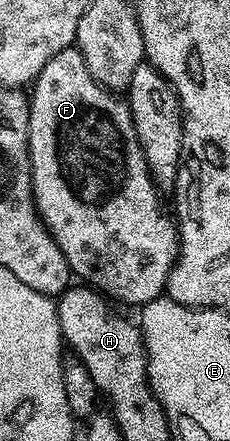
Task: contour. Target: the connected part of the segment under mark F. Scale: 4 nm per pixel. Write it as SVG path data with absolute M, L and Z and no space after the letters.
M71 47L52 55L48 63L40 71L40 75L32 82L34 93L30 98L30 184L34 191L34 206L38 208L38 215L46 224L46 230L54 236L54 242L66 257L71 274L79 282L93 287L107 298L115 297L118 301L127 301L130 305L141 307L149 301L166 293L166 280L169 279L174 263L178 260L178 226L173 216L166 217L164 210L158 206L160 190L155 185L148 163L144 159L144 151L136 133L136 123L132 121L132 111L125 100L122 101L117 92L103 89L100 82L88 71L88 63L77 47Z

